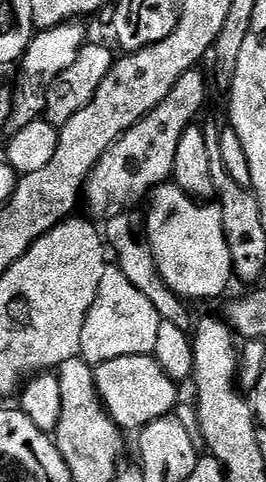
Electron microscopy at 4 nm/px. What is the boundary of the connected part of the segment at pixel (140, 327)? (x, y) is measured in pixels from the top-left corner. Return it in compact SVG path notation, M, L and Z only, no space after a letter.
M105 265L102 284L98 284L98 296L86 316L86 324L82 324L79 357L97 367L106 360L118 360L118 356L155 355L160 324L154 304L126 280L119 266Z

